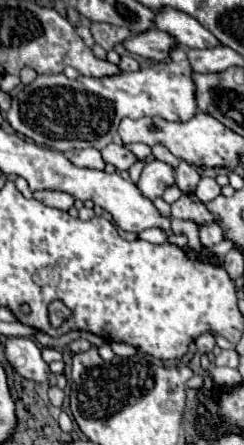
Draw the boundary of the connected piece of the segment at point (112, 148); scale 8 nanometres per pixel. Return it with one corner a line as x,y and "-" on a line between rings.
110,143
102,149
102,157
106,163
112,163
116,171
128,171
138,159
124,143

